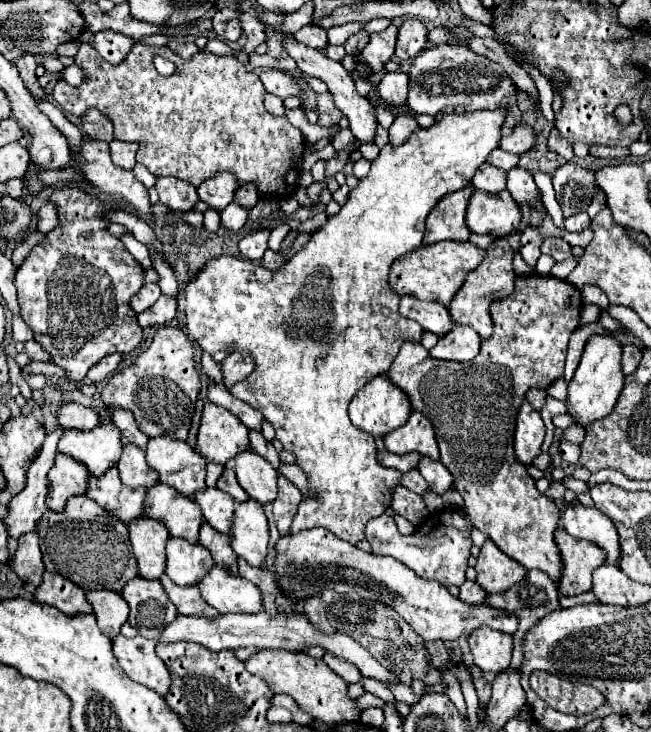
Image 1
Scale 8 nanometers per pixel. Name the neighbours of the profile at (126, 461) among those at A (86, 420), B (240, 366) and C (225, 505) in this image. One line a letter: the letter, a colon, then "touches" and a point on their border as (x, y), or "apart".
A: apart
B: apart
C: apart

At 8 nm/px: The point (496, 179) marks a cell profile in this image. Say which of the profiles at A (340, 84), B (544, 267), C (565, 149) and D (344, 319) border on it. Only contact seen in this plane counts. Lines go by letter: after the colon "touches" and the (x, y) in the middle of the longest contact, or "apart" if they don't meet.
A: apart
B: apart
C: apart
D: touches (475, 171)

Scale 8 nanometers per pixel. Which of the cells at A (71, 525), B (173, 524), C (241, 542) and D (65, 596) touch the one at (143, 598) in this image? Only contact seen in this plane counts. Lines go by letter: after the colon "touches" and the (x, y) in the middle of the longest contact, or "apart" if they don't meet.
A: touches (127, 582)
B: apart
C: apart
D: apart

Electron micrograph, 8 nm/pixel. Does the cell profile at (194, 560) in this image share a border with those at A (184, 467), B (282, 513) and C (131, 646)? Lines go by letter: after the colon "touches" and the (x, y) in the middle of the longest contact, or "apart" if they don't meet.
A: apart
B: apart
C: apart

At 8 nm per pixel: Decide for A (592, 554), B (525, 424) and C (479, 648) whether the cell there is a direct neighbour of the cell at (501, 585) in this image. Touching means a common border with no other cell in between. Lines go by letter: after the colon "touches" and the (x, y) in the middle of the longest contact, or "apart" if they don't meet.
A: apart
B: apart
C: apart

